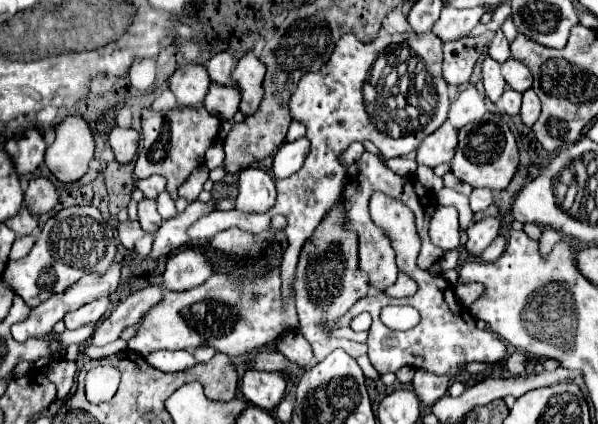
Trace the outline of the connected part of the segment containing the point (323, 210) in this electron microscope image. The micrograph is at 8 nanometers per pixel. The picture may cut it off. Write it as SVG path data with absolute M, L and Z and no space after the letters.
M379 32L371 42L361 42L353 34L343 34L335 44L329 62L315 72L307 72L291 96L291 116L307 126L311 152L299 172L277 180L277 202L269 210L269 216L257 216L241 210L215 210L189 226L189 240L207 240L233 226L249 232L263 232L269 228L269 218L273 214L283 214L289 222L283 230L287 234L289 248L281 264L281 280L283 294L289 296L291 278L295 276L303 242L313 234L343 190L347 170L335 162L335 158L351 142L363 140L371 140L383 156L405 156L417 150L423 138L433 134L447 120L449 98L447 82L441 76L441 44L441 38L433 32Z

